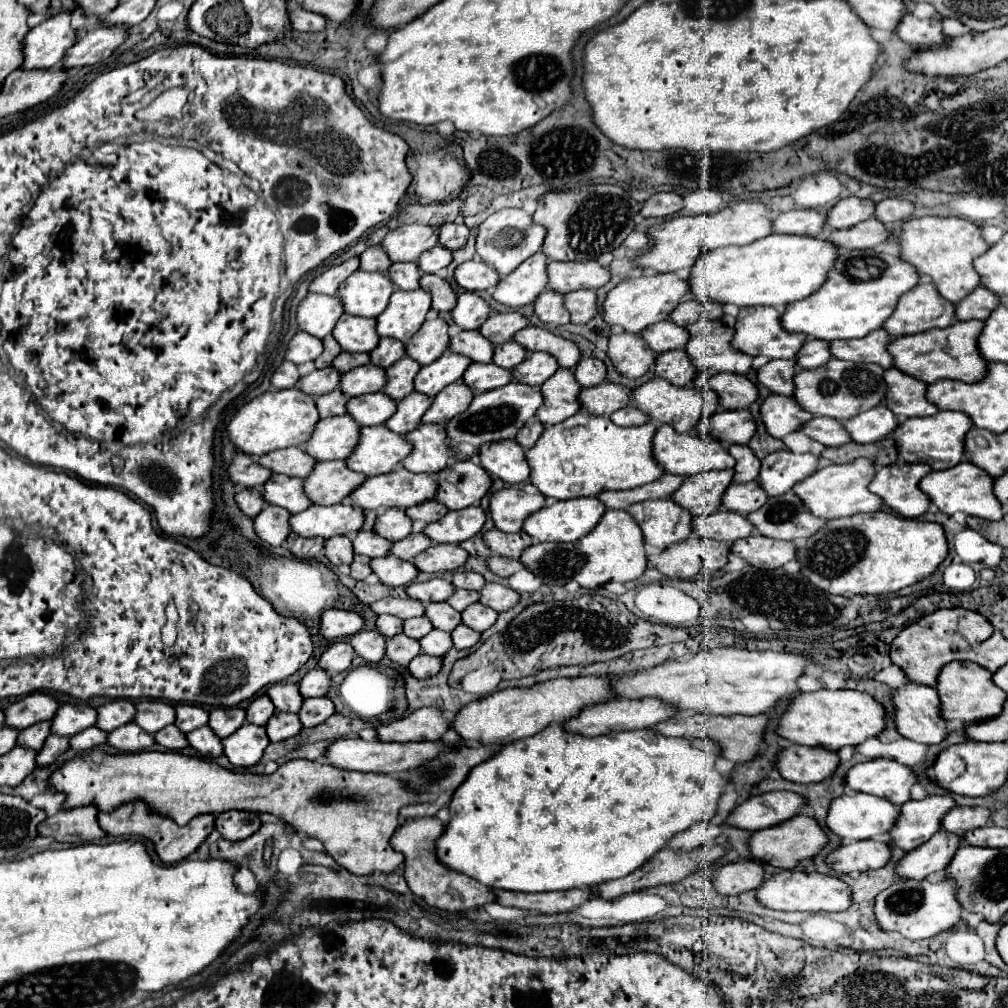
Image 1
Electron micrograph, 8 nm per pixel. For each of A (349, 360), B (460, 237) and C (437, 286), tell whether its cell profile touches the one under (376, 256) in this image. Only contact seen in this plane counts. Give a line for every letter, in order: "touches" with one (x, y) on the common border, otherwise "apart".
A: apart
B: apart
C: apart

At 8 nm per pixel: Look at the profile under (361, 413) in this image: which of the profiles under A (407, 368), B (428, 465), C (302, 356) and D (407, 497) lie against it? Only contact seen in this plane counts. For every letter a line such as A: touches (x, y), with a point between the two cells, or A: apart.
A: touches (389, 396)
B: apart
C: apart
D: apart

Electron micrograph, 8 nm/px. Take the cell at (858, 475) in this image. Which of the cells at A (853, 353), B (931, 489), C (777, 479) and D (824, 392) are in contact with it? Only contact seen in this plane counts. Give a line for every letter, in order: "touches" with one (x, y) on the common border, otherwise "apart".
A: apart
B: apart
C: touches (805, 477)
D: apart

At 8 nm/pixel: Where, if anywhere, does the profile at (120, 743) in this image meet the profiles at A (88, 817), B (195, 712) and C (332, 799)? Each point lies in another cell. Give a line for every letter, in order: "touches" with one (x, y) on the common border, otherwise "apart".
A: apart
B: apart
C: touches (134, 752)

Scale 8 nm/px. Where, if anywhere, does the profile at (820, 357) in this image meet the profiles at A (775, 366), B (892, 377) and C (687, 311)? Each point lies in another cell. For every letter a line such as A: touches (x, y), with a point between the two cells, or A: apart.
A: touches (795, 364)
B: apart
C: apart

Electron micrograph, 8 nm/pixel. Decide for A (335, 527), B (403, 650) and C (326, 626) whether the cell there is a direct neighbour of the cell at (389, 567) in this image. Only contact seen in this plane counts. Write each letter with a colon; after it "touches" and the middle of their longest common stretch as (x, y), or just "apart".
A: apart
B: apart
C: apart

